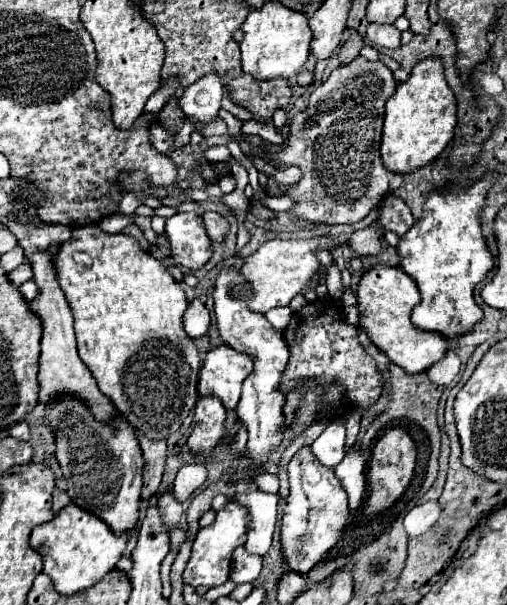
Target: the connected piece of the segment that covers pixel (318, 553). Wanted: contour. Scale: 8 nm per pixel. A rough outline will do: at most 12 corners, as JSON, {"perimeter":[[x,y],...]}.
{"perimeter":[[309,448],[291,460],[281,554],[307,576],[343,538],[349,500]]}

